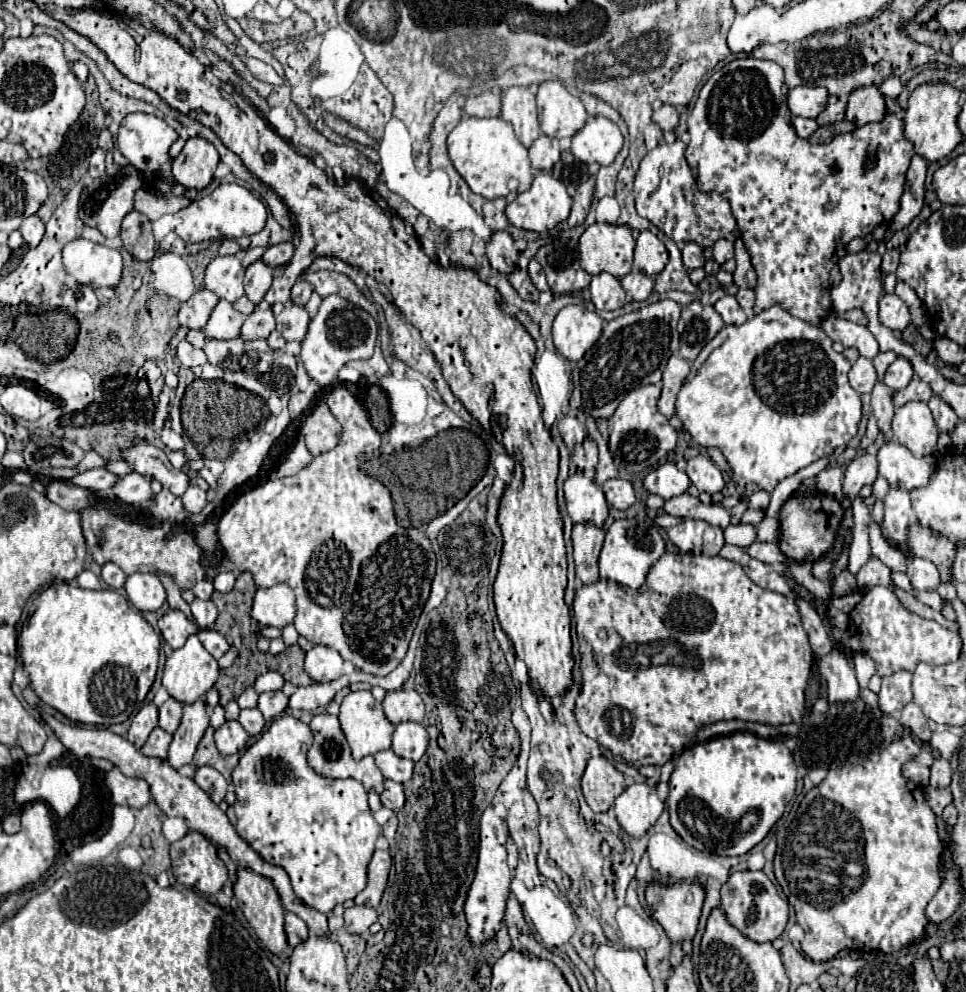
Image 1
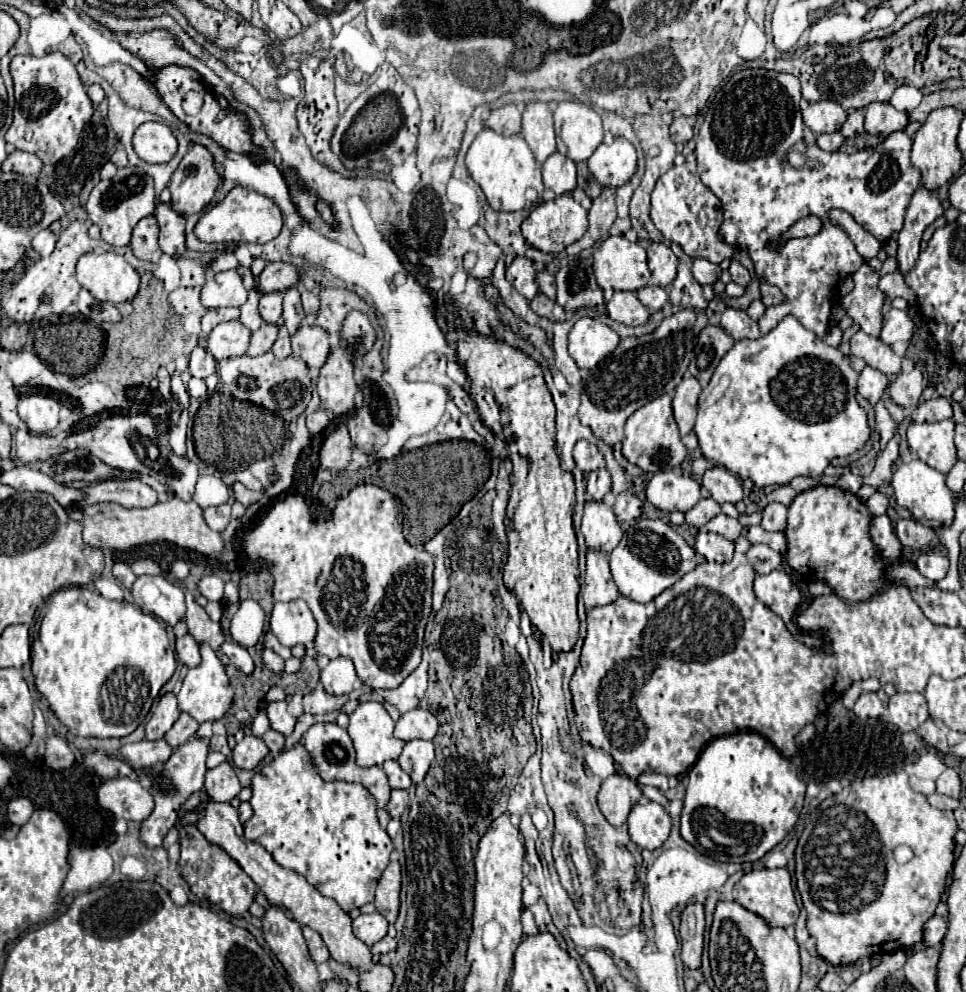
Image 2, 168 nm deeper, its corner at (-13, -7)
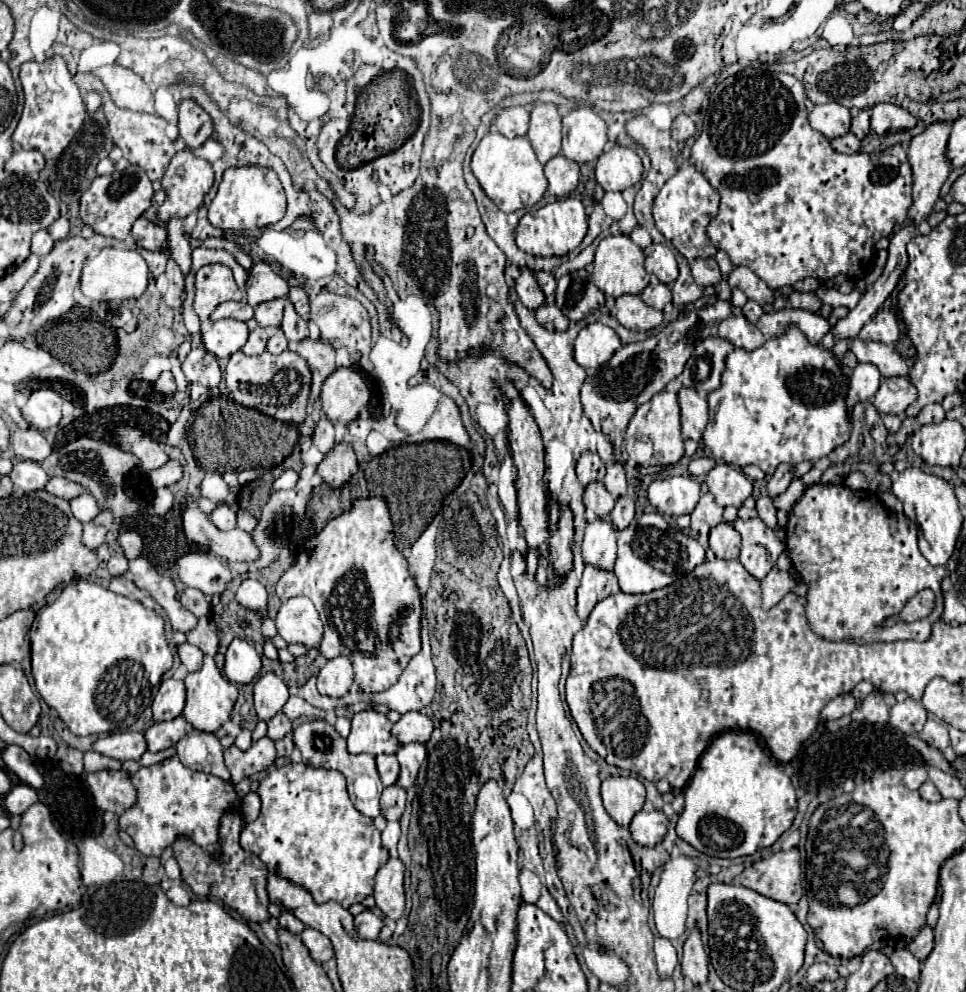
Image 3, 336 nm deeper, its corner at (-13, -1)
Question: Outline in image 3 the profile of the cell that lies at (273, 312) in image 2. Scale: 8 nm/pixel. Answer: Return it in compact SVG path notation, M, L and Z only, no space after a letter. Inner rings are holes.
M272 299L264 301L254 307L254 319L258 321L260 327L278 327L282 321L282 311L284 311L286 299Z

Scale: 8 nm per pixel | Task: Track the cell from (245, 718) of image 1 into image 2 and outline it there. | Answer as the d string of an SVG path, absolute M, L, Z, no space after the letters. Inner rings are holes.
M270 729L262 739L264 739L264 743L268 745L268 749L270 749L274 755L280 753L280 751L284 749L284 741L286 741L286 737L280 735L278 731L272 731L272 729Z

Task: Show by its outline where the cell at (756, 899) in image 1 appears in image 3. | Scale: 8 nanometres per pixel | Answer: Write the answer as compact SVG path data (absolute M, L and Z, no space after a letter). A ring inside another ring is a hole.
M796 847L790 851L778 851L746 867L736 881L764 897L794 905L802 897L800 853Z

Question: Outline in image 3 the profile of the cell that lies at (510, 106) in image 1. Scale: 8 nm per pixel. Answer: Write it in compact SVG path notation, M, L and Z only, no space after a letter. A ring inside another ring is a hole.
M536 103L530 113L528 139L540 163L546 163L560 153L560 119L554 103Z

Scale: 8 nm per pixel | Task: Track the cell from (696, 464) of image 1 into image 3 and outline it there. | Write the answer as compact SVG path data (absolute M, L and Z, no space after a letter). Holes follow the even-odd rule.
M718 463L714 469L706 473L706 485L710 493L716 497L716 503L720 503L722 507L740 507L744 499L752 493L752 483L744 477L744 473L732 469L726 463Z

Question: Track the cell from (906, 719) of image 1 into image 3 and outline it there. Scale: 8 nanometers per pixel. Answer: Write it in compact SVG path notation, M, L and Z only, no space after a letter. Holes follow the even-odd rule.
M928 719L928 721L926 721L924 729L920 731L920 739L924 739L928 745L932 745L932 747L936 747L936 749L940 749L940 751L944 751L944 749L950 745L948 729L946 729L942 723L934 721L934 719Z

